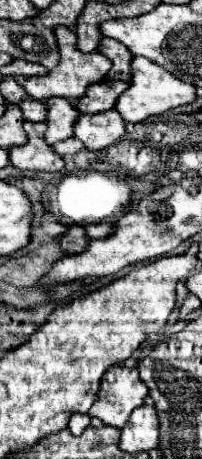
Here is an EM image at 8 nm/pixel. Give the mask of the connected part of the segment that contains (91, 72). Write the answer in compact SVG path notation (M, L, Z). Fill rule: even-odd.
M55 27L55 35L57 35L59 51L61 51L61 63L53 71L49 71L47 77L29 77L29 79L25 79L23 87L25 87L25 91L33 99L65 97L69 101L77 101L79 97L83 97L83 93L87 93L89 85L103 81L103 77L111 69L111 61L105 55L101 55L99 51L95 51L95 53L81 53L75 47L75 31L69 29L69 27Z

